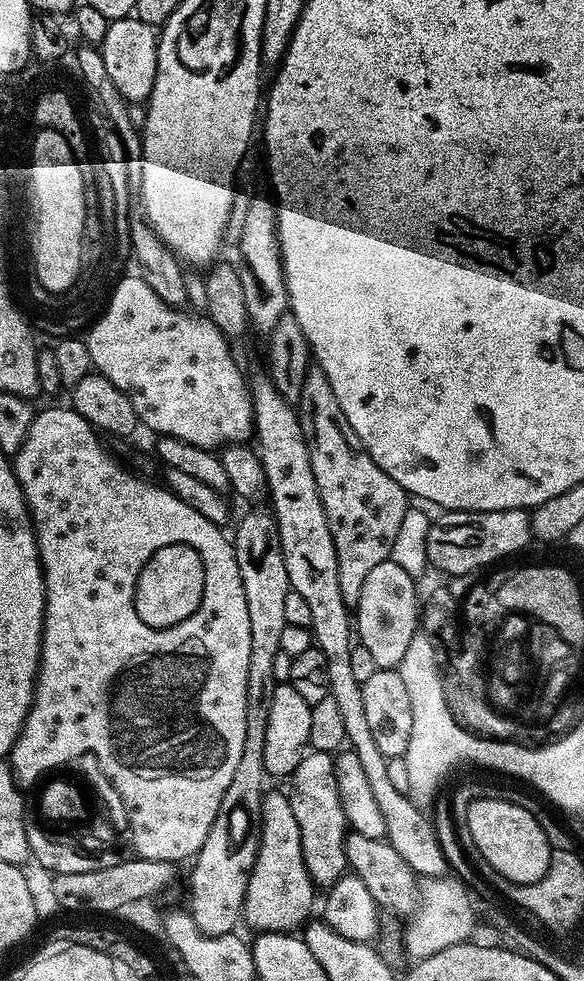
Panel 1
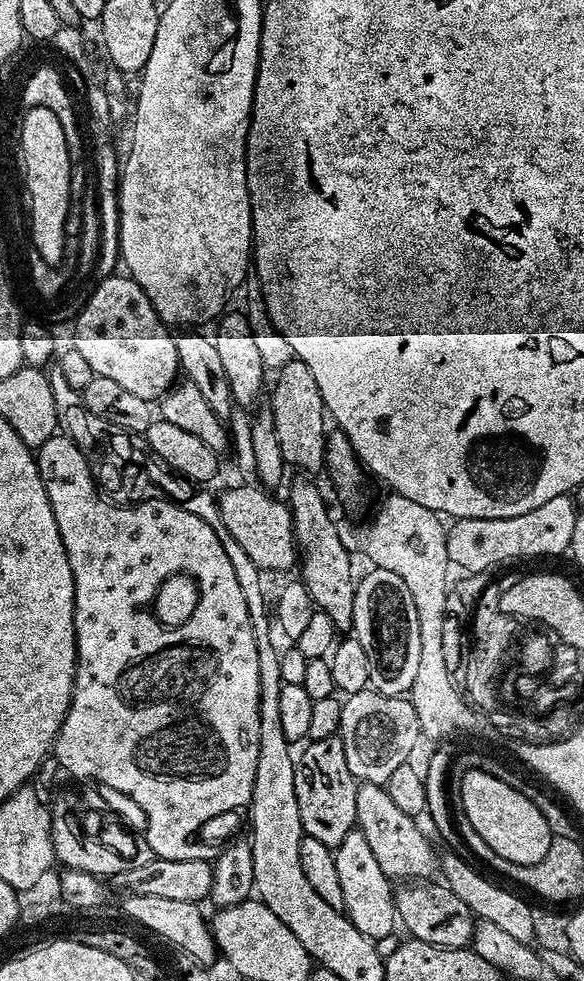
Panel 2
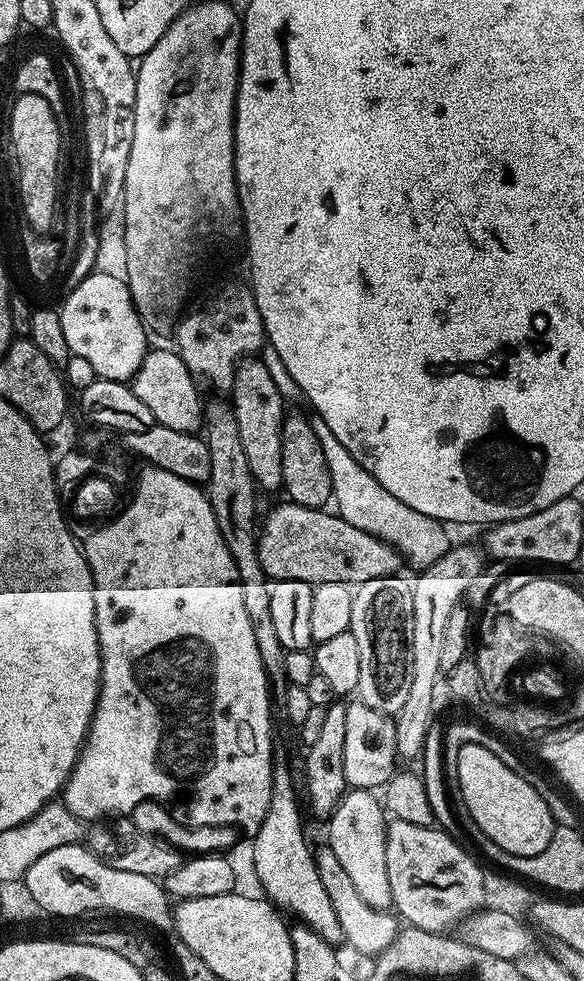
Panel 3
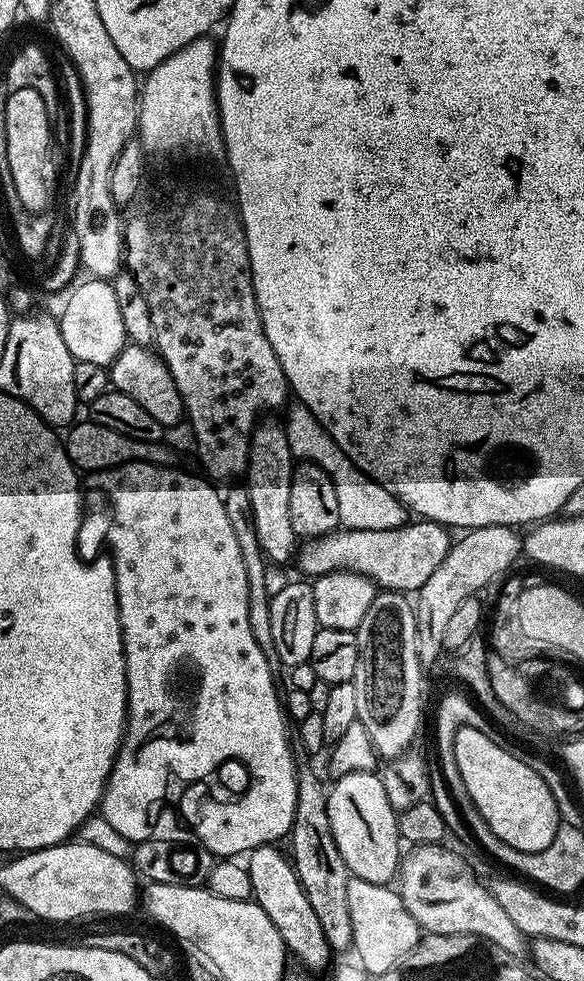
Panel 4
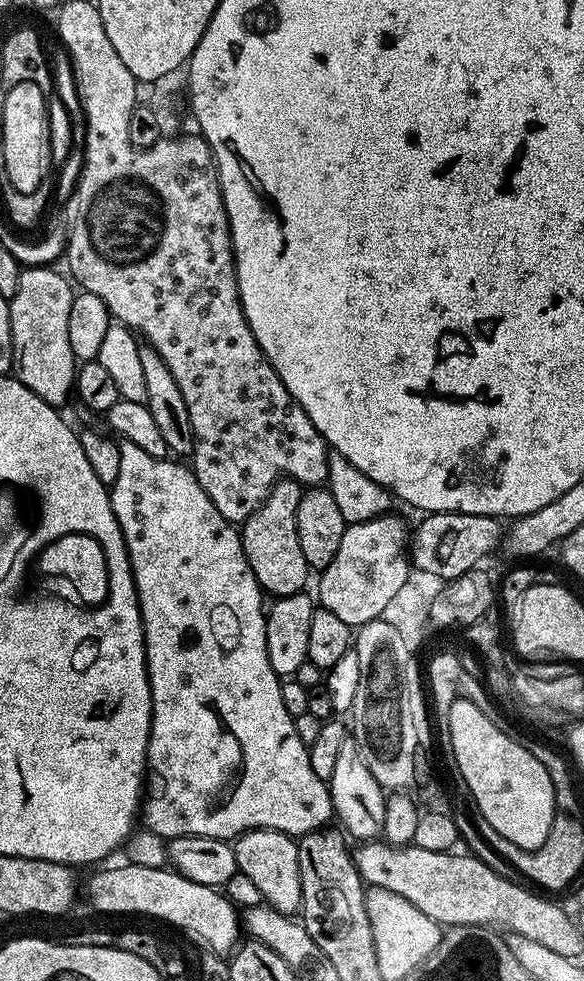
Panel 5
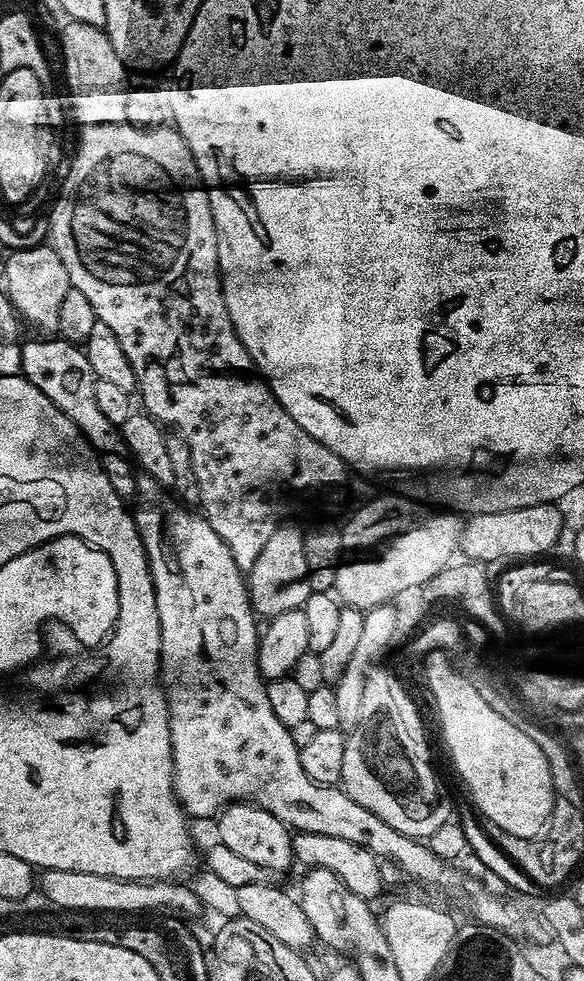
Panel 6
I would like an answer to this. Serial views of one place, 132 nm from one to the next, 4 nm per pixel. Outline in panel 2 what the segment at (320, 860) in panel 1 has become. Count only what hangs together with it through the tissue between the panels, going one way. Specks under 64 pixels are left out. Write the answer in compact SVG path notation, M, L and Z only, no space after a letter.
M339 734L330 738L313 740L303 745L304 753L299 754L295 761L294 798L298 798L298 818L302 818L305 836L318 838L330 849L336 849L339 844L356 828L356 777L350 774L350 766L346 766L346 750L342 746Z

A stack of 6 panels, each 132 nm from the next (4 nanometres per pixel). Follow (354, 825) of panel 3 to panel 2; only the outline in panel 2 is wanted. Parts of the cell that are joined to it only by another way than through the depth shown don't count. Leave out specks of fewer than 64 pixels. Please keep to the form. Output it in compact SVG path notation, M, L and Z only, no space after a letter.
M354 830L346 834L346 838L334 849L336 865L338 866L338 882L342 882L342 898L344 899L343 911L346 913L348 921L362 934L366 934L374 942L383 941L392 932L392 927L397 927L398 917L396 914L396 897L394 895L394 884L389 877L385 876L382 866L378 866L378 861L374 859L374 854L370 854L370 846L366 843L366 838L359 830Z

